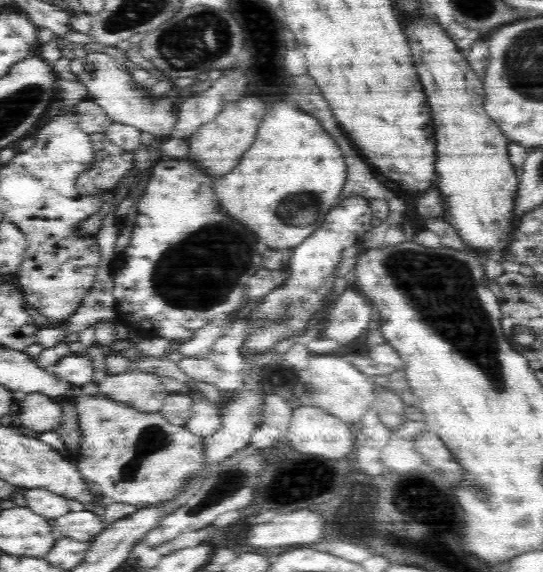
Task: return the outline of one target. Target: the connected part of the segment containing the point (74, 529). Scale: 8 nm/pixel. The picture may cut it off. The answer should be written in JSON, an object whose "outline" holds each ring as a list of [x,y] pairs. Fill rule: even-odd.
{"outline":[[[89,510],[69,511],[55,519],[57,528],[63,537],[73,538],[79,542],[87,542],[106,530],[108,525],[102,518]]]}

